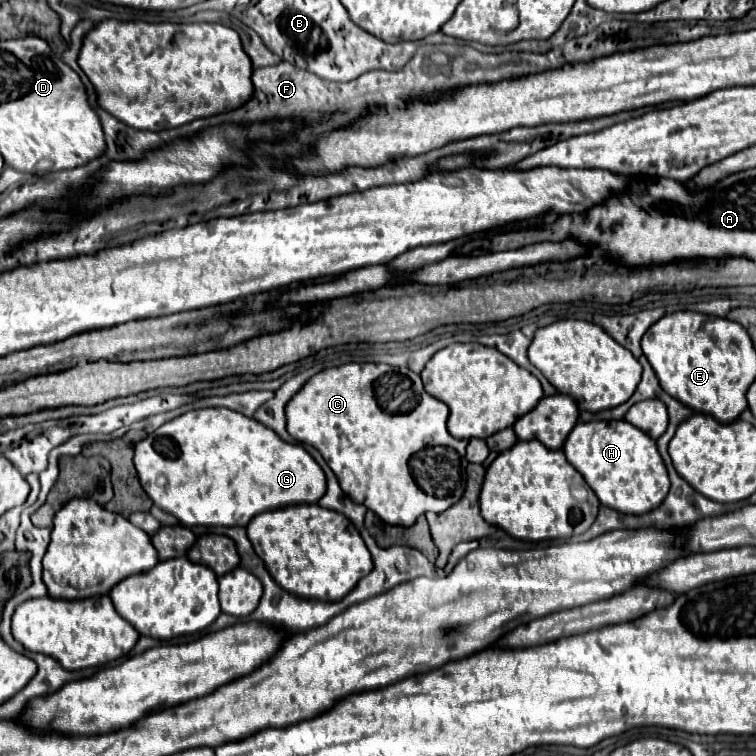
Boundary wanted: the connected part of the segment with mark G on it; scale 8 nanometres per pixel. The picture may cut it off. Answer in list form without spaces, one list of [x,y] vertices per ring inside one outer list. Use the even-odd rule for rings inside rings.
[[[229,408],[191,410],[163,424],[135,444],[133,464],[155,506],[173,514],[185,526],[247,526],[255,514],[291,504],[315,504],[325,494],[325,474],[303,446],[283,442],[255,418]]]

